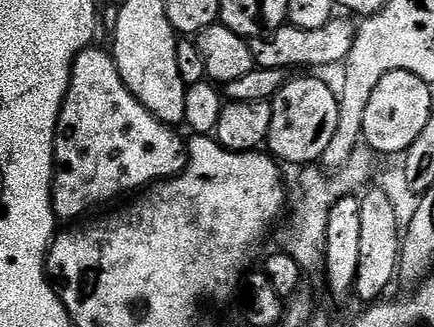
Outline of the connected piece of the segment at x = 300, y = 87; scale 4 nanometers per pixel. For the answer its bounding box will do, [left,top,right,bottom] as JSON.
[268,78,339,163]

